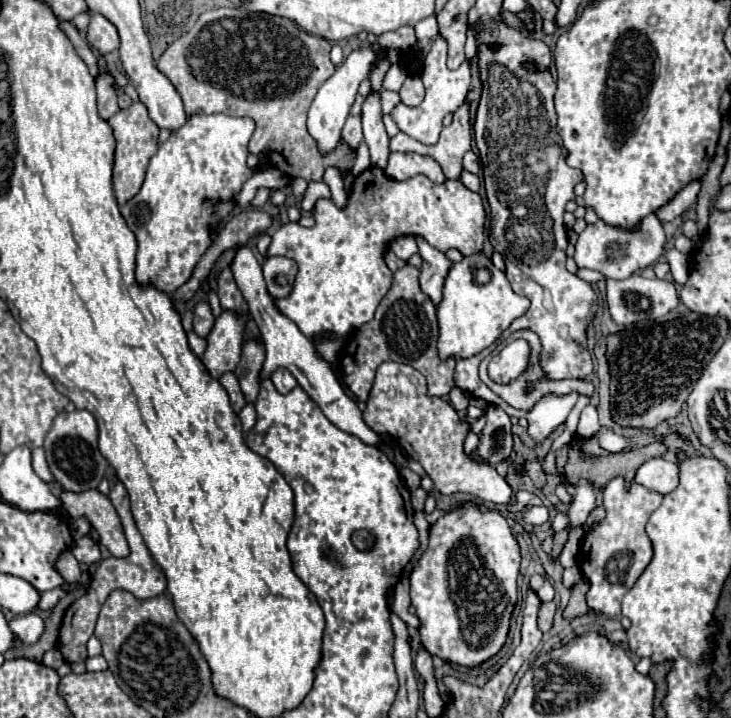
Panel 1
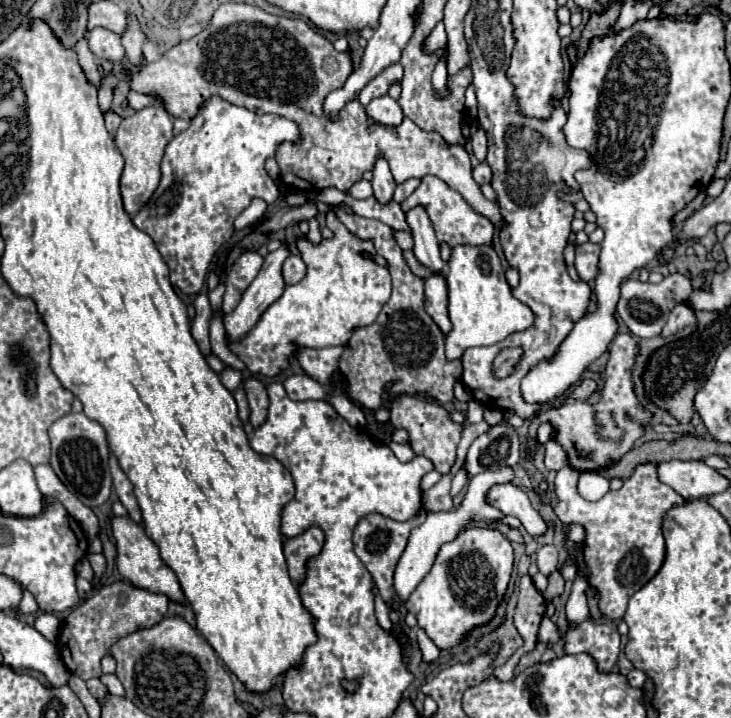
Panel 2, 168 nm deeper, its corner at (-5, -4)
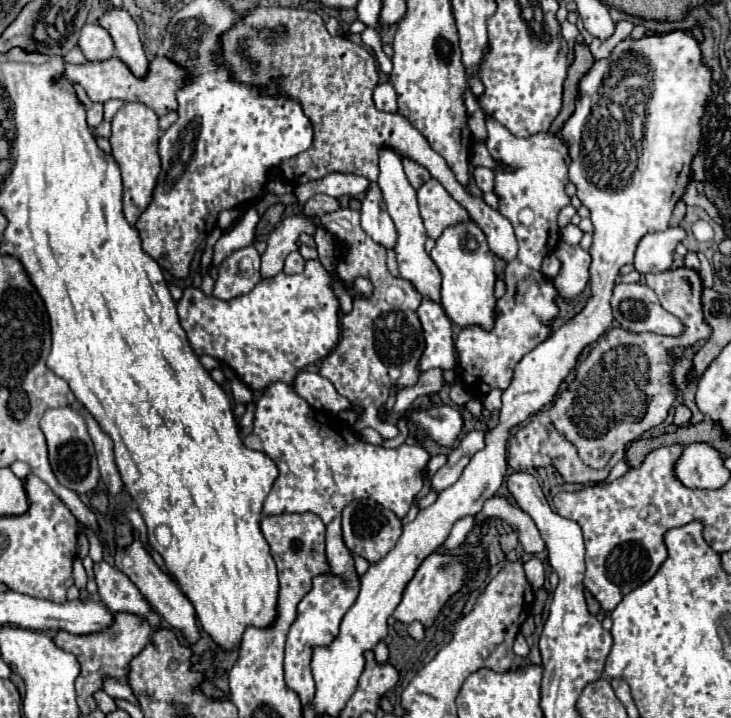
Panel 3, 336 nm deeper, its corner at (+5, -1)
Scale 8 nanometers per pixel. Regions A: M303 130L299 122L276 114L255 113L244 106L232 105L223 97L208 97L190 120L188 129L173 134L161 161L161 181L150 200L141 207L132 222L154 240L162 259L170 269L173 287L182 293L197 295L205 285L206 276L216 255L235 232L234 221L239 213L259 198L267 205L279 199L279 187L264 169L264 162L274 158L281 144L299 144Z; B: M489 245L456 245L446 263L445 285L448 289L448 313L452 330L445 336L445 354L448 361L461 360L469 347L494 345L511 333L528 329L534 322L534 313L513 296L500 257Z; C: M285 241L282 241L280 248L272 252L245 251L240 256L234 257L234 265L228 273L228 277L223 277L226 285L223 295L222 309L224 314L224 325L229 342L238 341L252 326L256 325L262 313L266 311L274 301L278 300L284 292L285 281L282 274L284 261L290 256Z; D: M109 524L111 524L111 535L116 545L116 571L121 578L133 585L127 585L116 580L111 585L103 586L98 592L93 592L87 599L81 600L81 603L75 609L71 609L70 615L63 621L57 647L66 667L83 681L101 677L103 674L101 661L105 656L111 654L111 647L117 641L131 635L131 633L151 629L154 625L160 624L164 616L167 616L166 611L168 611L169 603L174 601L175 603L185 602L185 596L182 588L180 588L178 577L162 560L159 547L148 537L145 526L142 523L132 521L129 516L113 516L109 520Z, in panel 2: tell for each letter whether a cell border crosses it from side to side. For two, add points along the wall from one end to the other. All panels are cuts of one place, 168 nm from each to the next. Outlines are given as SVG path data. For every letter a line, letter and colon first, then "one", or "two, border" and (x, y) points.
A: one
B: one
C: two, border (264, 253), (259, 271), (243, 291), (239, 303), (230, 312), (225, 314)
D: two, border (132, 585), (145, 588), (151, 592), (161, 593), (171, 601)

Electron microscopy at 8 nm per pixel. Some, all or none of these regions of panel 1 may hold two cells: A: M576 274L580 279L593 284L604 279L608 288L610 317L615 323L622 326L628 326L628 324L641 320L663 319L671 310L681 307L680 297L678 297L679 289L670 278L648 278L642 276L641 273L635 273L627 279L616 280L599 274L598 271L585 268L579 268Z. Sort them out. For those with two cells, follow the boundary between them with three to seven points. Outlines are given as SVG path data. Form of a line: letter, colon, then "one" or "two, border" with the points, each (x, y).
A: one

